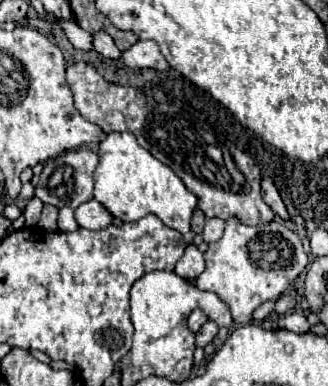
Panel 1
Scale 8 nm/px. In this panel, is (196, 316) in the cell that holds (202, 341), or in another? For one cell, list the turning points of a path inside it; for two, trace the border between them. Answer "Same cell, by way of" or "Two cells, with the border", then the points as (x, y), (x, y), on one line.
Two cells, with the border (196, 333), (203, 327), (203, 324), (205, 324), (205, 322), (207, 322), (208, 319)

